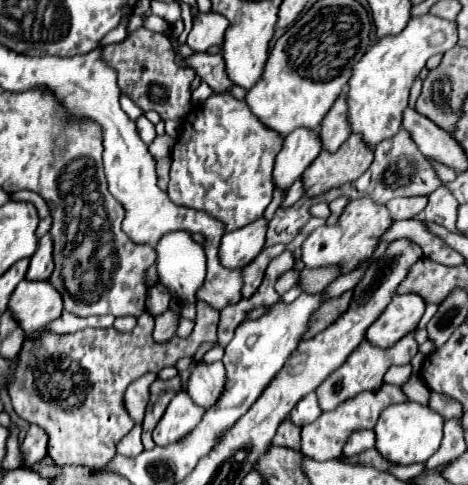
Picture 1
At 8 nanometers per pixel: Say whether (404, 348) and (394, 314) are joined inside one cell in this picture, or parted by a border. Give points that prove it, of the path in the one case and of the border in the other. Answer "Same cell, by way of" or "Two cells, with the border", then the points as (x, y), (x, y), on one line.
Two cells, with the border (365, 340), (375, 347), (388, 349), (395, 345), (399, 339), (406, 337), (415, 330)

